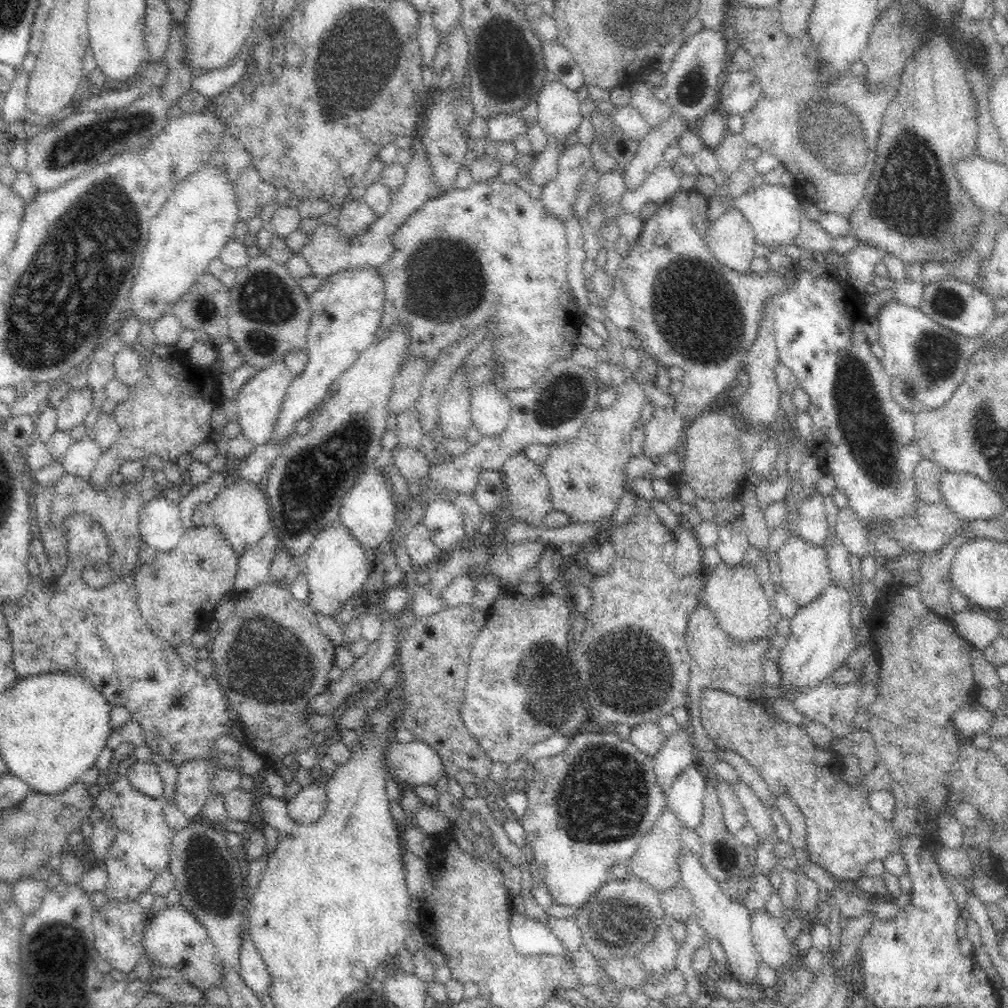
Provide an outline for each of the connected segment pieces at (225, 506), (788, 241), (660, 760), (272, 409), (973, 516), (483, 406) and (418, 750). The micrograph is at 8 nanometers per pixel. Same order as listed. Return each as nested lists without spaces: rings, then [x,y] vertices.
[[[237,480],[234,485],[227,485],[210,503],[214,524],[220,527],[224,538],[228,539],[236,553],[243,554],[249,546],[255,546],[272,531],[272,513],[270,501],[263,483],[252,480]]]
[[[764,183],[756,189],[750,188],[744,194],[735,196],[732,204],[750,221],[756,242],[771,250],[784,250],[797,244],[802,216],[796,195],[791,189]]]
[[[676,730],[674,736],[665,738],[660,752],[652,757],[656,782],[664,795],[672,790],[676,778],[697,762],[697,751],[691,742],[690,732]]]
[[[280,362],[270,366],[269,368],[259,370],[258,374],[249,380],[243,386],[236,399],[237,413],[234,418],[240,435],[242,435],[253,448],[270,445],[276,434],[276,426],[278,426],[278,418],[280,418],[283,403],[289,392],[290,386],[297,377],[288,370],[284,362]]]
[[[944,471],[937,487],[946,508],[960,522],[998,519],[1006,507],[990,485],[972,474]]]
[[[492,381],[473,390],[471,409],[472,422],[486,439],[500,436],[511,417],[506,393]]]
[[[392,742],[387,756],[389,774],[403,788],[436,786],[446,776],[440,755],[424,742]]]

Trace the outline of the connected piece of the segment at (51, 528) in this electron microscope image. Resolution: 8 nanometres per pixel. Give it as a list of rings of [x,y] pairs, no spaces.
[[[151,469],[140,474],[136,482],[126,481],[120,486],[112,485],[106,491],[96,491],[86,480],[63,475],[56,484],[42,486],[32,492],[36,525],[54,578],[64,576],[68,566],[68,545],[66,545],[68,533],[64,529],[64,524],[74,514],[85,514],[92,522],[99,524],[110,539],[110,549],[112,549],[109,565],[88,566],[82,571],[82,581],[88,587],[100,590],[114,574],[120,576],[137,572],[139,567],[137,558],[141,544],[139,535],[141,510],[150,500],[161,497],[161,490],[155,482],[155,473]]]

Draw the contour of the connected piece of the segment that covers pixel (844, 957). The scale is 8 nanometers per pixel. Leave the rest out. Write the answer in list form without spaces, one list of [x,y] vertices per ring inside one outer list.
[[[868,909],[861,915],[848,919],[847,924],[841,930],[841,955],[835,954],[834,966],[839,968],[851,967],[855,954],[859,951],[863,937],[868,934],[872,924],[875,922],[874,914]]]

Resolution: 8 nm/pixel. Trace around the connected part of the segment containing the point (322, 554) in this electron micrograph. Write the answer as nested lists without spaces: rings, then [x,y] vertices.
[[[340,518],[320,530],[302,557],[302,564],[311,590],[310,612],[314,615],[337,616],[342,604],[355,599],[362,590],[368,589],[372,579],[372,552],[348,532]]]

